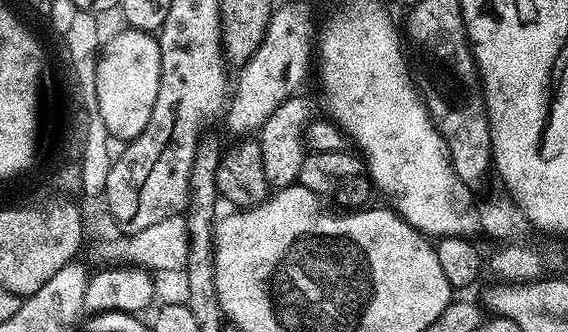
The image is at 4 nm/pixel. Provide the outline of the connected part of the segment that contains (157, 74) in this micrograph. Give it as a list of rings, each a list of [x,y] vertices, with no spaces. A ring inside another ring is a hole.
[[[122,30],[102,44],[97,61],[97,104],[110,138],[130,141],[149,125],[161,77],[161,49],[150,31]]]

